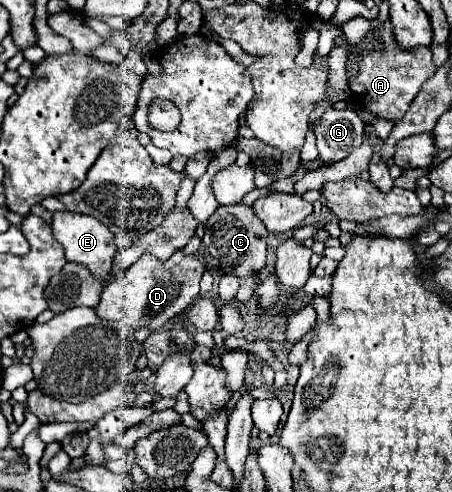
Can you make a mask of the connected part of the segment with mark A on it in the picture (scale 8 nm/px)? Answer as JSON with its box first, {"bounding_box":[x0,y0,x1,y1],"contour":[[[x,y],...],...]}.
{"bounding_box":[350,19,436,123],"contour":[[[390,19],[372,27],[362,37],[362,41],[354,47],[354,53],[356,53],[356,65],[358,65],[356,77],[350,81],[350,91],[352,91],[354,101],[368,107],[374,115],[394,121],[394,123],[398,123],[404,117],[412,99],[418,95],[422,83],[428,77],[432,77],[436,71],[432,63],[430,47],[400,49],[396,45]]]}

